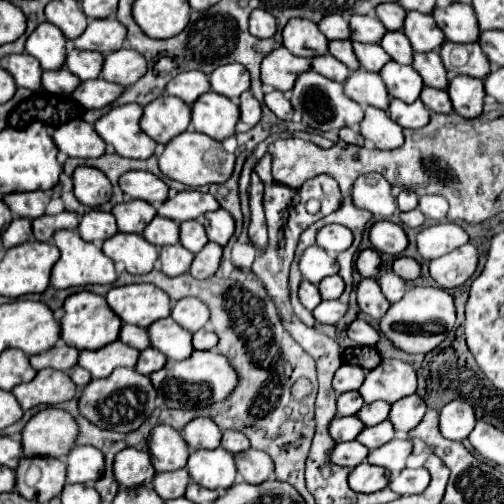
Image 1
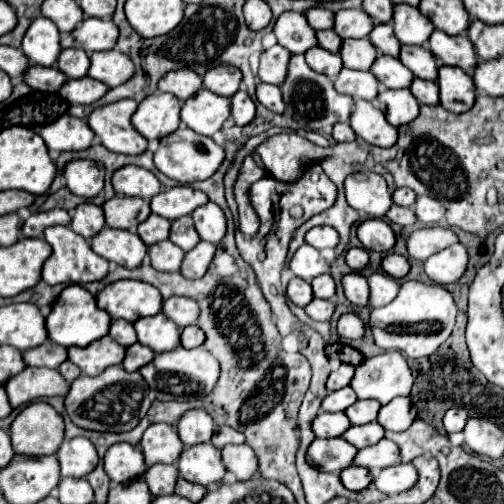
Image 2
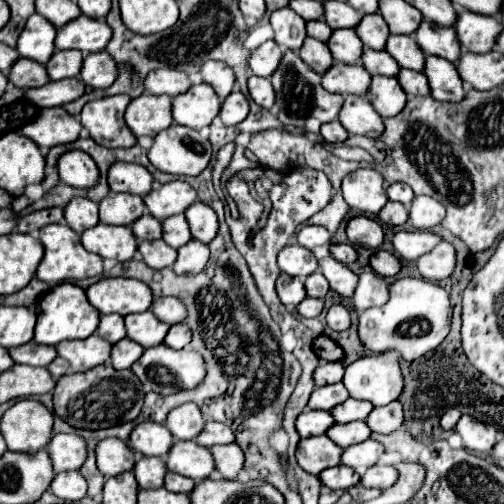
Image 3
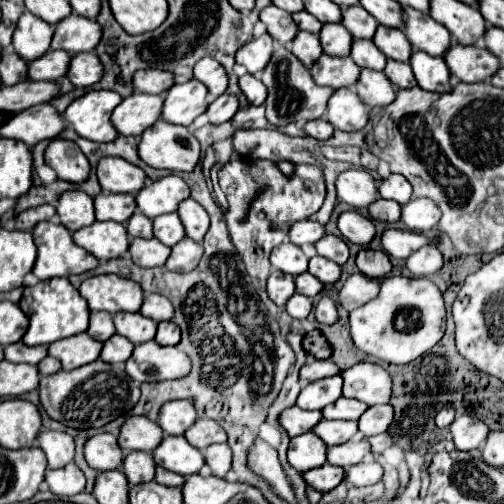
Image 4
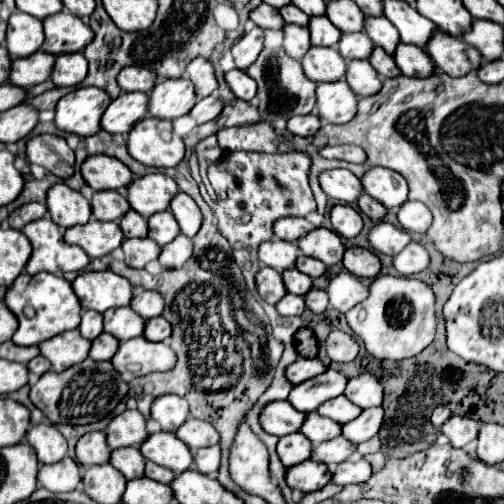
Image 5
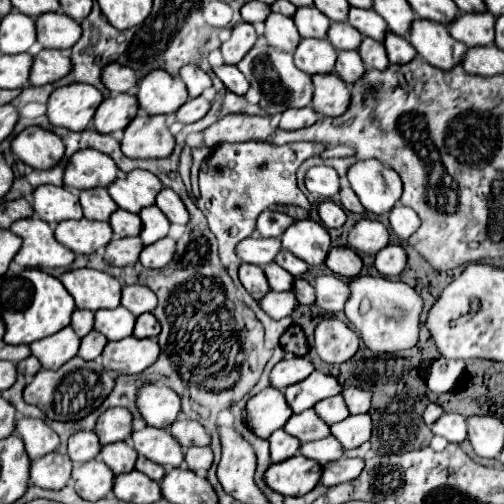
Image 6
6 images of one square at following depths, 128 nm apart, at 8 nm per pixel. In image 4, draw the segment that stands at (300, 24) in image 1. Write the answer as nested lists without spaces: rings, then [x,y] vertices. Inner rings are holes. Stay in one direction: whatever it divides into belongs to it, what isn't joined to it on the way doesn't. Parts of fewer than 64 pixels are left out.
[[[266,6],[264,12],[260,12],[260,22],[266,24],[266,30],[272,38],[278,38],[282,44],[294,40],[298,28],[290,16],[290,12],[284,12],[276,6]]]

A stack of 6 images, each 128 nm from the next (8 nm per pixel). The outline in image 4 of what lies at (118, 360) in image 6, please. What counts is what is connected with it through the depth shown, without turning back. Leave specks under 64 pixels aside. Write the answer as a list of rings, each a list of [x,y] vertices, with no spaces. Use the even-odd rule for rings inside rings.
[[[154,340],[142,342],[134,346],[132,356],[126,360],[126,372],[136,382],[160,382],[160,380],[176,380],[190,372],[190,362],[184,352],[180,352],[176,346],[160,346]]]

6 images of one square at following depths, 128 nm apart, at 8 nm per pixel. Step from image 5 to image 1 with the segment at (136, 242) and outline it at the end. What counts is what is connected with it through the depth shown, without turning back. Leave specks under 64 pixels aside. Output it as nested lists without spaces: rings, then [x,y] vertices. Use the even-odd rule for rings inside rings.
[[[182,244],[162,246],[160,248],[160,270],[168,276],[180,276],[188,272],[192,264],[192,252],[188,252]]]

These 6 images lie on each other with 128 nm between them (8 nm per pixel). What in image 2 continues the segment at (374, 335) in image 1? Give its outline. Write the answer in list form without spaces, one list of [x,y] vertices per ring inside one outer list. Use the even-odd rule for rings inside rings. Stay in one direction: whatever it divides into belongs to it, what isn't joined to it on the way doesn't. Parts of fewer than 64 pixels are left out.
[[[346,312],[346,314],[342,314],[338,318],[336,330],[338,330],[338,334],[342,338],[354,340],[354,338],[360,338],[364,334],[364,324],[362,324],[362,320],[354,312]]]

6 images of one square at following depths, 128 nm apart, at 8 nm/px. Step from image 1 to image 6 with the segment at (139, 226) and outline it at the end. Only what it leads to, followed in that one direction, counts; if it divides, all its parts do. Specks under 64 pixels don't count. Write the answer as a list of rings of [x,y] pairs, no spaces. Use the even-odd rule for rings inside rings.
[[[92,188],[80,192],[80,206],[86,218],[90,220],[108,220],[110,214],[118,208],[108,196],[106,188]]]

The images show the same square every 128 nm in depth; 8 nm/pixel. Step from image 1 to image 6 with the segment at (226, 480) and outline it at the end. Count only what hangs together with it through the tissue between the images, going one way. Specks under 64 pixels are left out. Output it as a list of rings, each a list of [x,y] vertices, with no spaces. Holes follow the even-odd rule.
[[[146,426],[138,432],[132,432],[130,438],[132,438],[132,446],[138,454],[146,456],[148,460],[152,460],[168,470],[174,466],[180,466],[184,460],[184,452],[182,452],[180,444],[164,428]]]

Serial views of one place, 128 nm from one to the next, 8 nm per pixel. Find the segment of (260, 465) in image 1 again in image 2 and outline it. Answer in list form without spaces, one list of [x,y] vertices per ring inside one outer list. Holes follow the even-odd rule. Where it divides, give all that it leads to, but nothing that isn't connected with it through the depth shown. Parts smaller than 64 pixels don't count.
[[[226,444],[220,452],[226,470],[232,472],[238,480],[248,480],[258,468],[256,456],[248,444]]]

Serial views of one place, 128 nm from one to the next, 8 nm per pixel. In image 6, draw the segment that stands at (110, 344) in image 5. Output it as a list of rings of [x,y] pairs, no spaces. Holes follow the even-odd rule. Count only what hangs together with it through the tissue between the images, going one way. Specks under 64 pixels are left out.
[[[92,330],[92,332],[88,332],[88,334],[82,338],[82,342],[80,342],[80,350],[78,350],[78,356],[84,358],[84,360],[94,360],[94,358],[98,358],[106,342],[108,342],[108,340],[106,340],[100,332]]]

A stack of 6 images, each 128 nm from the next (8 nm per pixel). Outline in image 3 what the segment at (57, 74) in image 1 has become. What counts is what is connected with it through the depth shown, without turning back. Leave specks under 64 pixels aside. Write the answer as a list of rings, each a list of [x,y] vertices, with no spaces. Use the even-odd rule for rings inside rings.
[[[18,58],[16,64],[8,72],[8,80],[16,88],[38,88],[48,82],[48,74],[44,74],[44,66],[38,62],[32,62],[28,58]]]

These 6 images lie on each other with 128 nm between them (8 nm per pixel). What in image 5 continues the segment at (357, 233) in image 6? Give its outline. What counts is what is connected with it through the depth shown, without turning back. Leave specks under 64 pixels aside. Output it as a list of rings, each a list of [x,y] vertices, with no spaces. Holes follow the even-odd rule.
[[[380,222],[380,224],[372,226],[366,238],[374,252],[388,254],[388,256],[394,256],[396,252],[400,252],[400,248],[404,248],[412,240],[404,230],[394,228],[388,222]]]

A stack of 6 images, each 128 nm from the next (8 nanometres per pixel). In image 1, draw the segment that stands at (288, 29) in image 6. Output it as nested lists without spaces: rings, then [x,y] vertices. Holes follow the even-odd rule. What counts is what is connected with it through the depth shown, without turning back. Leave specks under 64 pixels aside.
[[[324,54],[324,56],[314,56],[312,60],[312,70],[316,70],[318,74],[330,78],[330,80],[336,80],[336,82],[344,82],[348,78],[348,66],[342,64],[340,60],[336,60],[334,56],[330,54]]]

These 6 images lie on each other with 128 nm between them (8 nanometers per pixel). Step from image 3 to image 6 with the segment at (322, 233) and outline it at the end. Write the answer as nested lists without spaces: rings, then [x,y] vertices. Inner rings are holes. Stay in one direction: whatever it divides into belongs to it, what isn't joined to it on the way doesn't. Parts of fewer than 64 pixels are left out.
[[[264,210],[256,220],[256,230],[262,238],[276,238],[276,236],[280,236],[280,232],[284,232],[284,228],[288,228],[290,222],[292,222],[292,218],[282,212]]]

